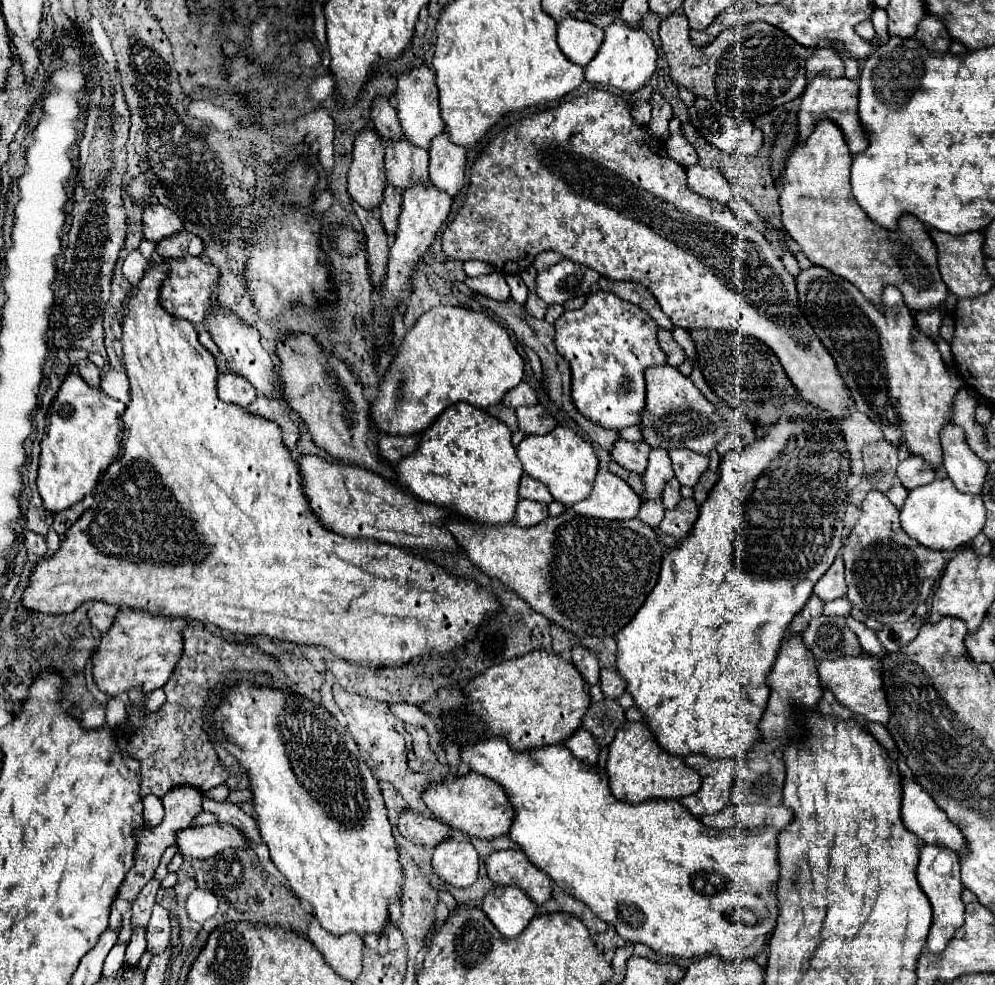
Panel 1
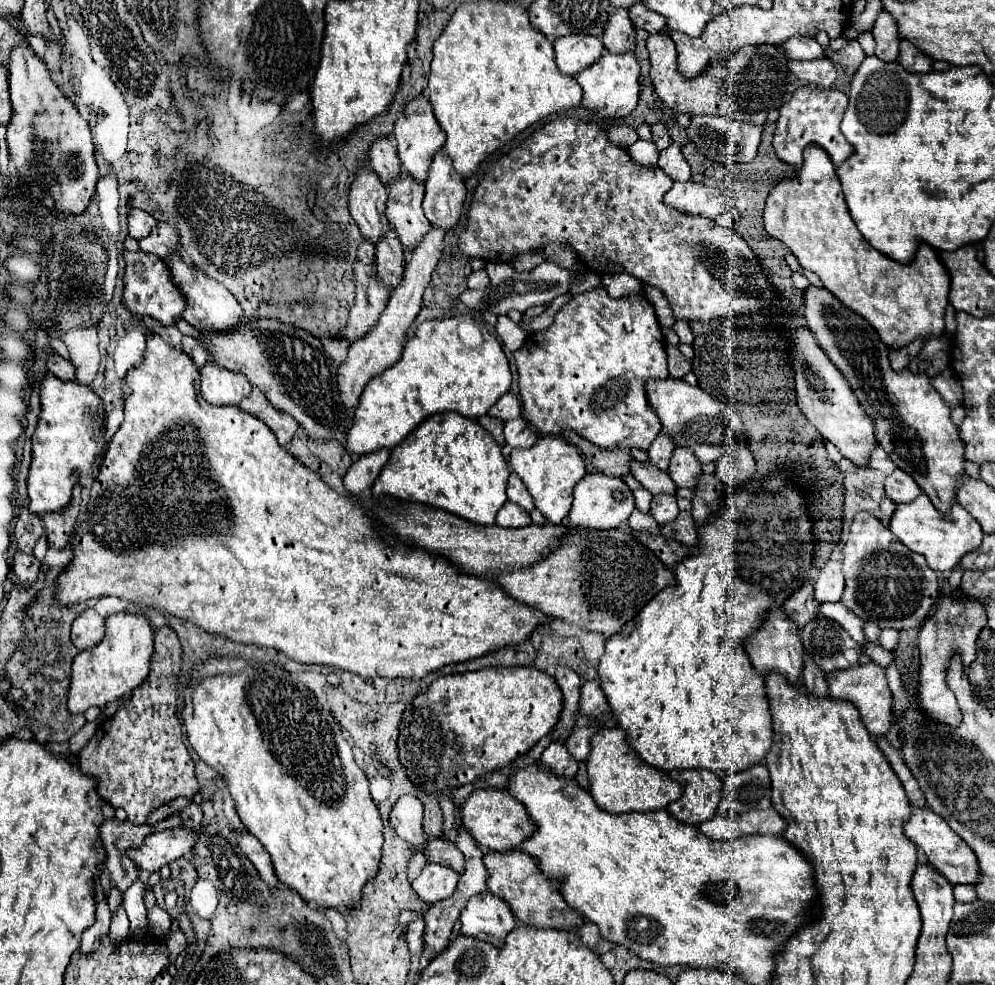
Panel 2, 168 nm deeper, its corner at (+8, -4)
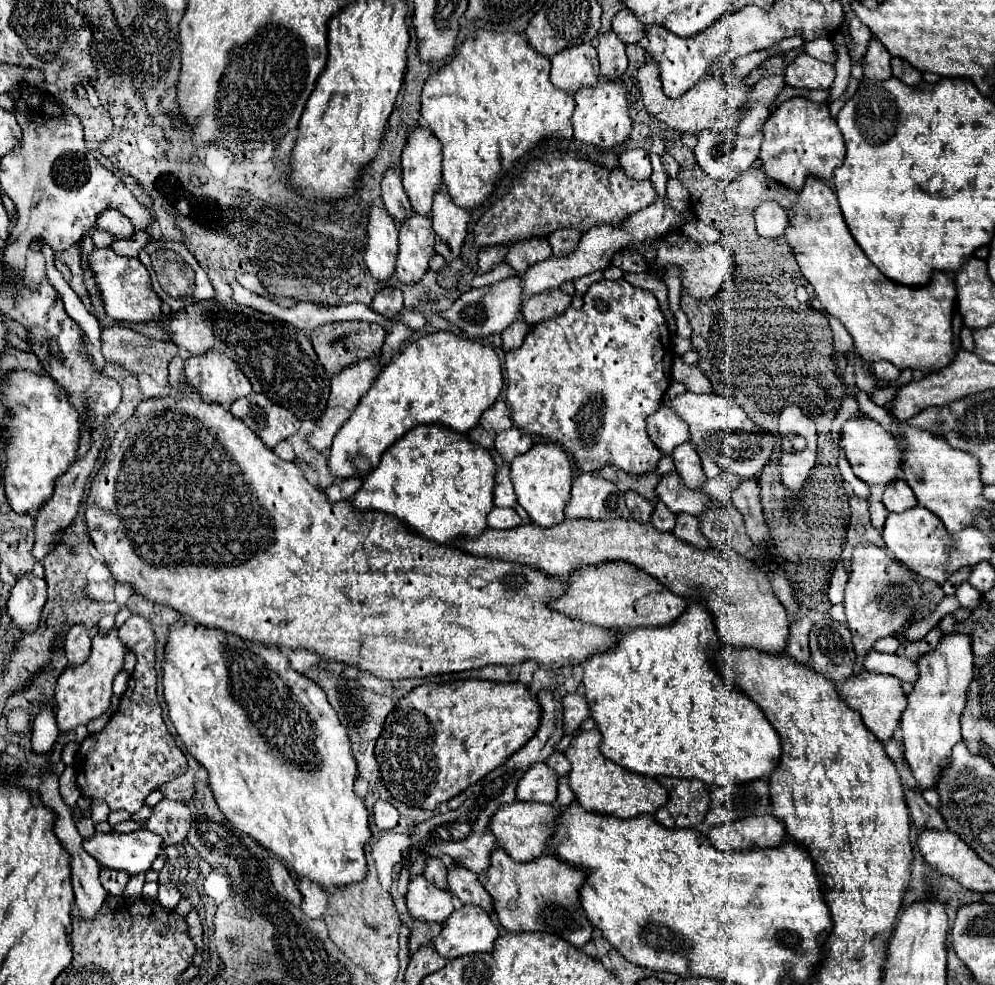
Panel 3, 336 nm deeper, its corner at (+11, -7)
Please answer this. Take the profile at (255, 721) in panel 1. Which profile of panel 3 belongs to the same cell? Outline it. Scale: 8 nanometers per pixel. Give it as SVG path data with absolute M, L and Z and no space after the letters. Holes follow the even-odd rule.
M183 621L183 625L171 627L169 641L165 645L165 661L163 661L163 695L169 707L169 719L173 727L177 729L185 749L199 761L201 767L209 771L209 785L213 789L215 801L223 815L231 821L233 827L239 831L247 833L253 837L259 845L263 845L269 853L277 855L283 865L295 875L309 879L325 889L339 889L349 883L359 883L367 875L367 859L365 859L365 843L371 839L371 829L369 829L369 811L363 803L363 799L355 793L355 779L357 779L357 763L353 759L351 751L351 739L347 735L345 725L339 721L335 709L327 701L323 689L319 689L311 679L299 675L289 667L287 657L267 645L243 641L241 637L217 631L217 629L207 629L199 627L191 621Z

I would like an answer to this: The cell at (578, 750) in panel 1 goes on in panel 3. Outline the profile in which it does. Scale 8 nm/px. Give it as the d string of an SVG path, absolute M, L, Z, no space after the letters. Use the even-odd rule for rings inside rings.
M535 763L521 777L517 785L519 801L537 801L537 803L555 803L557 799L557 773L547 763Z

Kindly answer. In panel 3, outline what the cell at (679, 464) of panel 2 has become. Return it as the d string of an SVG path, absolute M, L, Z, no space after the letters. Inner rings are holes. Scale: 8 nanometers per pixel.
M683 443L683 445L675 447L671 457L673 457L675 469L677 469L683 485L687 485L689 489L699 489L705 483L701 459L691 443Z

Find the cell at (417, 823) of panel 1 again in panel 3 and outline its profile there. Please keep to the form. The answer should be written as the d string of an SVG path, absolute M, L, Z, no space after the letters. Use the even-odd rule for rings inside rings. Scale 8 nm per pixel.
M453 863L453 867L447 869L447 885L449 891L459 897L463 903L473 903L483 907L485 911L493 911L493 903L489 893L483 889L483 885L479 883L477 875L471 873L469 869L461 867L459 863Z

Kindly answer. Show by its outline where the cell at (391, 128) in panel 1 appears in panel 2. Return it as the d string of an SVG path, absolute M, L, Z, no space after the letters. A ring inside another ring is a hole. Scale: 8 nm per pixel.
M380 138L374 142L370 150L370 166L384 184L390 182L390 178L398 178L398 174L402 174L396 142L392 138Z

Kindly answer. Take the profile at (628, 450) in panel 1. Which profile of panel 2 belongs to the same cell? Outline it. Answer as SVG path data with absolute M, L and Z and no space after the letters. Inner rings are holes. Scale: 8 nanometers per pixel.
M632 460L632 476L652 494L670 494L676 496L676 486L670 482L670 474L666 470L658 470L654 464L642 464Z

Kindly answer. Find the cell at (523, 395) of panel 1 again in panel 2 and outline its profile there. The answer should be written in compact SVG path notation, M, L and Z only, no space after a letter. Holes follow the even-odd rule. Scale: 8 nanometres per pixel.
M506 392L506 394L488 410L488 414L494 416L494 418L500 418L500 420L504 420L504 422L518 418L518 416L520 416L518 398L516 398L512 392Z

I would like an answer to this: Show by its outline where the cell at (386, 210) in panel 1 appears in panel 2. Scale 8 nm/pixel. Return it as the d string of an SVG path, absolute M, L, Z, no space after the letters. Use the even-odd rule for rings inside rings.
M388 230L386 236L376 246L376 274L384 286L392 288L402 282L402 262L404 248L394 230Z

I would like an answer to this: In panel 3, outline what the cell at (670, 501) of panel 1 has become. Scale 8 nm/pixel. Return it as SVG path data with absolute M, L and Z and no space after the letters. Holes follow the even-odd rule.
M657 503L655 509L653 509L653 515L651 515L651 523L659 531L673 531L673 527L675 527L675 515L663 503Z

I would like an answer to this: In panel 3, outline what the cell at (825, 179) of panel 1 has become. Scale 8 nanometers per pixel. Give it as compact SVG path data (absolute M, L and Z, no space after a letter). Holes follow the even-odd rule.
M807 177L803 189L799 191L799 201L787 211L775 201L765 201L755 209L755 227L761 237L785 237L793 249L793 255L801 267L803 277L815 287L815 295L823 309L833 313L853 335L855 351L865 361L885 359L899 369L921 369L939 371L953 359L953 307L955 307L955 283L947 273L933 273L931 281L921 287L909 287L887 279L863 253L853 235L849 233L837 195L825 181L817 177Z

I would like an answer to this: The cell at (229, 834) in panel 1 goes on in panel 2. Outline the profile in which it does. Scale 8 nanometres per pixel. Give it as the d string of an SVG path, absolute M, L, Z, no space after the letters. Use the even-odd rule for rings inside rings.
M168 828L162 832L154 832L146 836L146 842L138 846L138 850L130 850L130 858L138 862L140 870L158 872L164 864L170 864L180 856L190 854L192 846L196 844L196 838L196 830Z

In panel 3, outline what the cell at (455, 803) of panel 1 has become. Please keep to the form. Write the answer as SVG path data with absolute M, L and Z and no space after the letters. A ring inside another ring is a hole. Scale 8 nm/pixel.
M513 801L507 805L501 805L495 815L489 819L489 831L497 839L497 847L505 849L505 853L515 859L517 863L531 861L535 857L543 855L545 841L553 833L555 817L559 809L555 805L543 805L543 803L527 803L527 801Z

